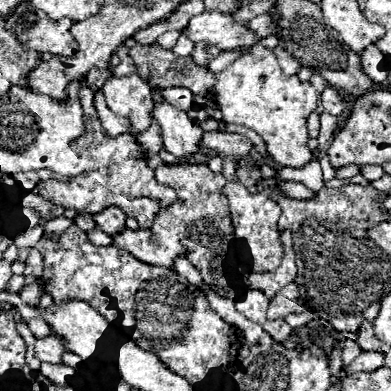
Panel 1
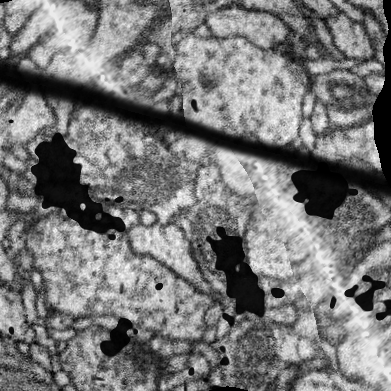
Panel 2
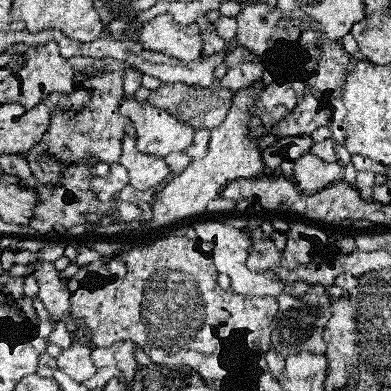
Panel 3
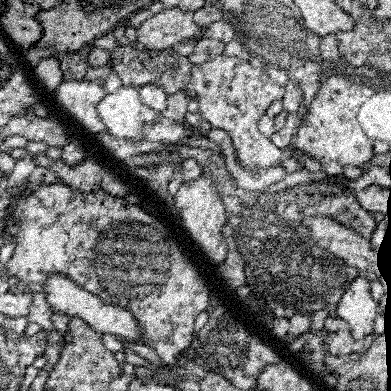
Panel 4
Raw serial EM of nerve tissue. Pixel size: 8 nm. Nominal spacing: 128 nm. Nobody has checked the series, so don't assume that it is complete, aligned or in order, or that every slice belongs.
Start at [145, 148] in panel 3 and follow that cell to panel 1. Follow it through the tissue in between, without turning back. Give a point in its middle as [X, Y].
[182, 138]

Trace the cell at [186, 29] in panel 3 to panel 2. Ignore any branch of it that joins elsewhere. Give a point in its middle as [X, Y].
[265, 30]

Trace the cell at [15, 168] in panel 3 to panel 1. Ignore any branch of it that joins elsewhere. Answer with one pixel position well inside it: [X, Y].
[28, 182]

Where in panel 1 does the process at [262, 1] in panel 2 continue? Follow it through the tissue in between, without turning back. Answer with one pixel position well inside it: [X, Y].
[262, 26]

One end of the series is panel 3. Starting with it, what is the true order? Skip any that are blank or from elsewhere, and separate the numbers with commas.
3, 4, 1, 2

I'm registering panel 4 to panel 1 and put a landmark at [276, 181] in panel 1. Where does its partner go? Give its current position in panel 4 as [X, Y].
[238, 181]

